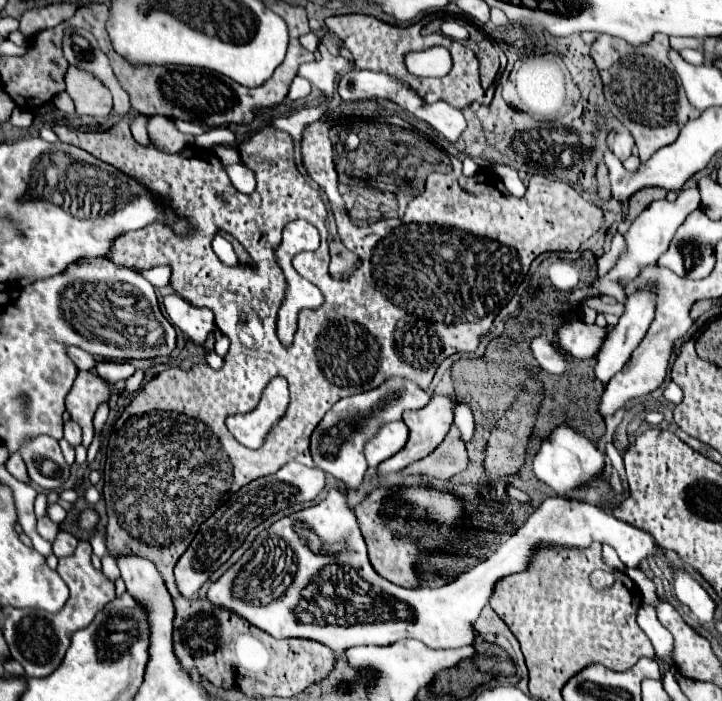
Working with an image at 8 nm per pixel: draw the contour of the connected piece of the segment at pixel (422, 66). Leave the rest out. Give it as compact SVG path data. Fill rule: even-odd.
M430 48L406 56L406 68L414 76L444 76L452 68L452 58L446 48Z

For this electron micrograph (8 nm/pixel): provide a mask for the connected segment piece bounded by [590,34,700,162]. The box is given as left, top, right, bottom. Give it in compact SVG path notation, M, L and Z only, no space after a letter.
M602 34L590 48L590 56L604 84L606 104L612 116L620 118L634 136L642 162L662 146L672 144L678 138L680 128L690 118L698 118L700 114L694 106L690 106L682 82L678 80L678 74L670 64L668 50L670 44L664 34L656 34L648 46L640 48L630 48L630 44L626 44L624 40Z

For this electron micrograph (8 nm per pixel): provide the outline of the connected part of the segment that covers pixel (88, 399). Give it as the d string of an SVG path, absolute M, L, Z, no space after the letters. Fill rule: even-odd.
M80 372L78 378L74 380L74 386L66 398L66 410L70 412L72 420L76 420L82 426L84 440L82 446L90 446L94 438L94 426L92 418L100 402L106 402L110 398L108 384L100 378L94 376L92 372Z

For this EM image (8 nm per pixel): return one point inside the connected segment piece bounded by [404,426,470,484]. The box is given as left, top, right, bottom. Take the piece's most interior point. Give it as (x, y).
(450, 457)

